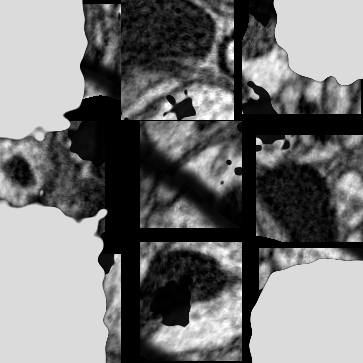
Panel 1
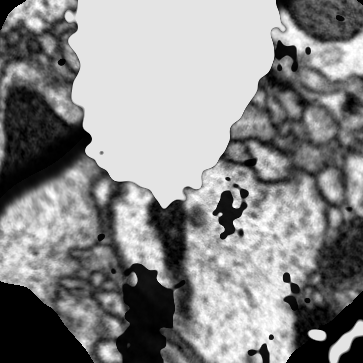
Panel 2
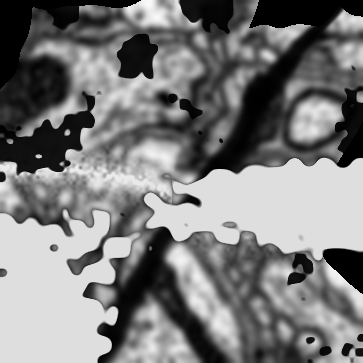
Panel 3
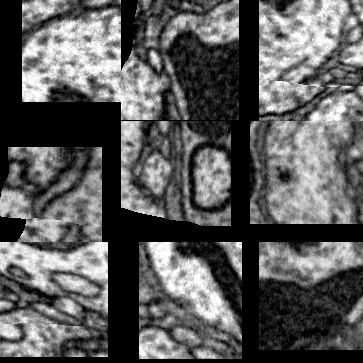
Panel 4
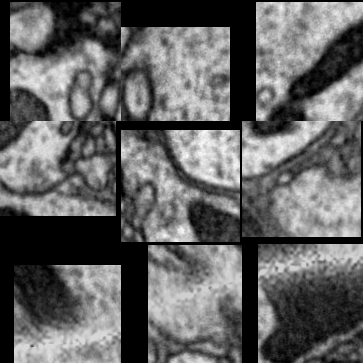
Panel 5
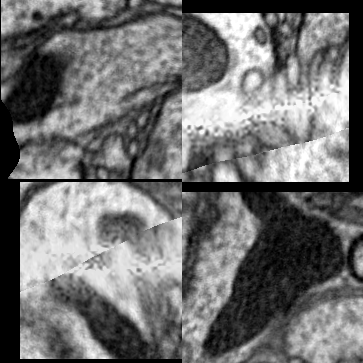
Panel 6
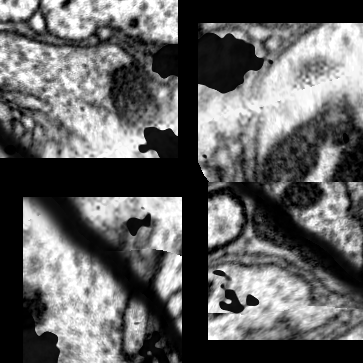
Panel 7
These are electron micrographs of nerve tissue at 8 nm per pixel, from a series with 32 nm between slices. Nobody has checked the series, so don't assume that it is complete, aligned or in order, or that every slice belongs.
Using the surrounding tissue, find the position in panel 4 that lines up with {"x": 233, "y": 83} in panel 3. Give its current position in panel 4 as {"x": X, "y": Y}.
{"x": 178, "y": 25}

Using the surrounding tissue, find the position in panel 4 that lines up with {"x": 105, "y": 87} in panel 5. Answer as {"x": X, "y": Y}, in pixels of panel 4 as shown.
{"x": 80, "y": 307}

